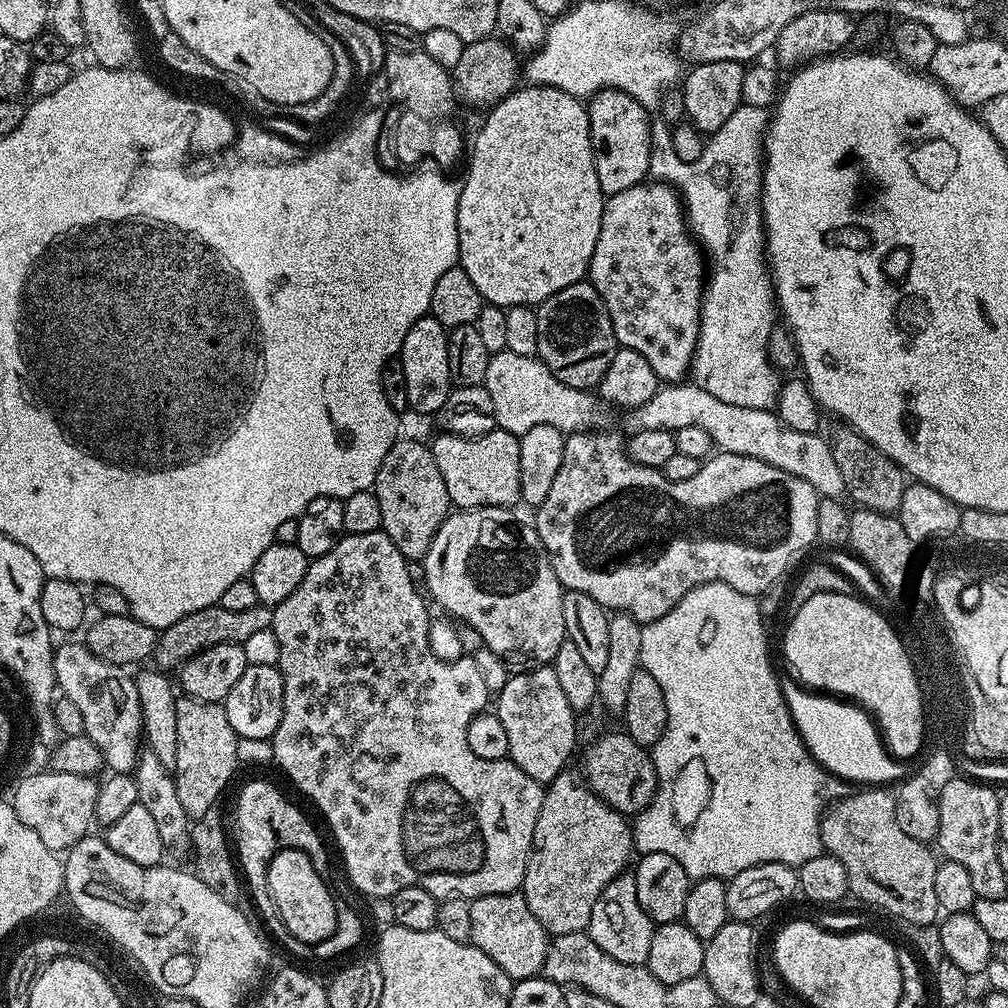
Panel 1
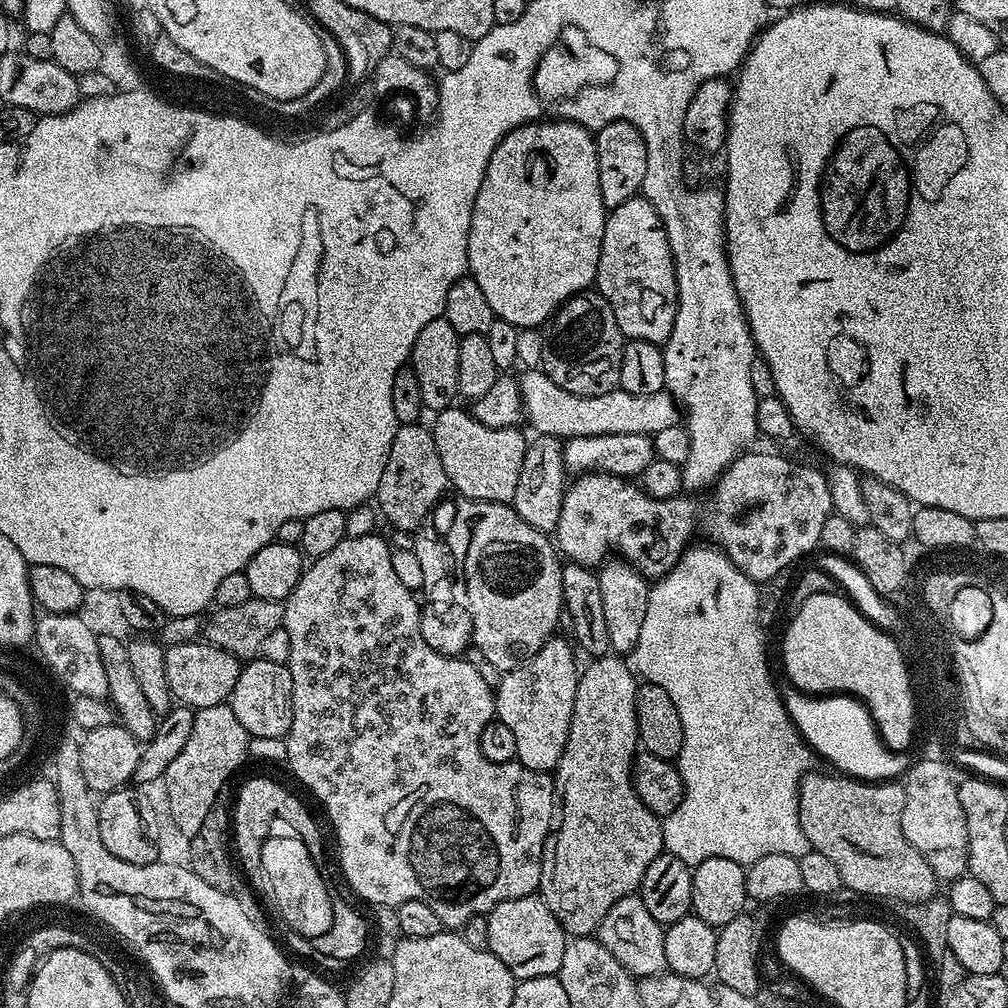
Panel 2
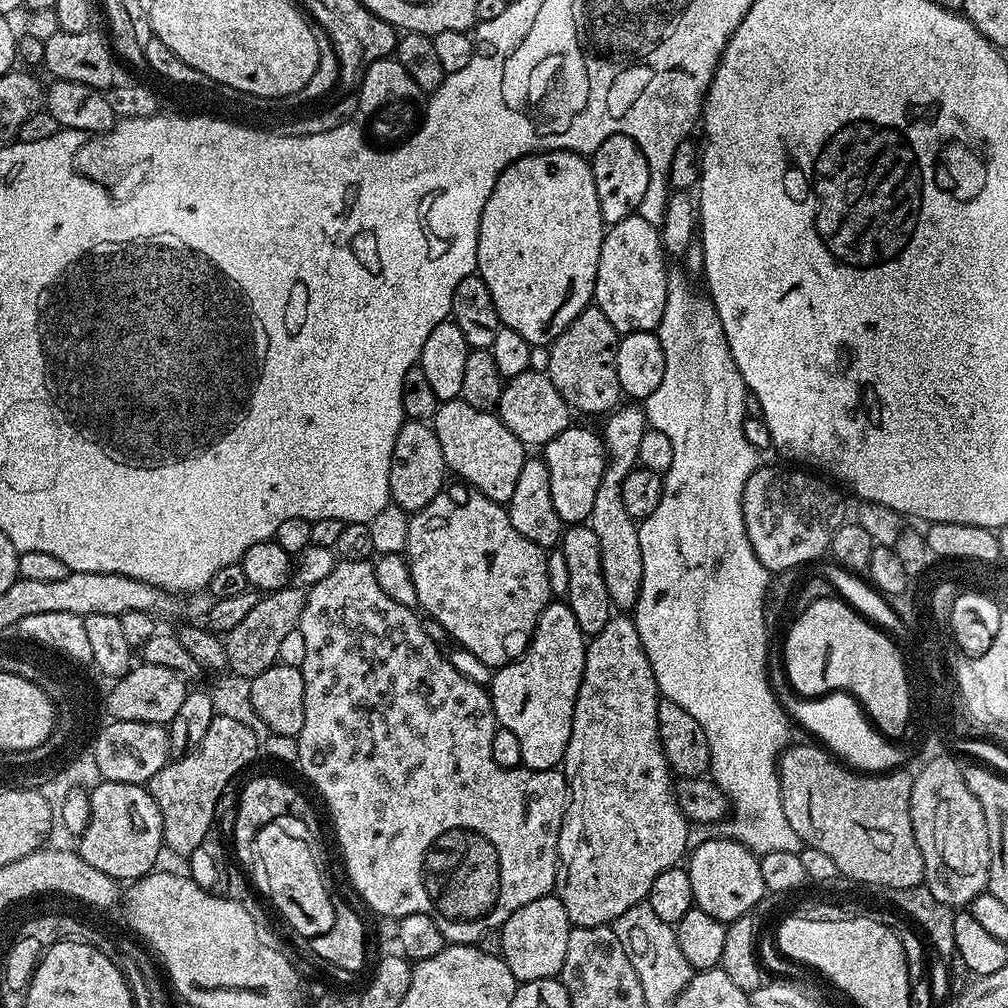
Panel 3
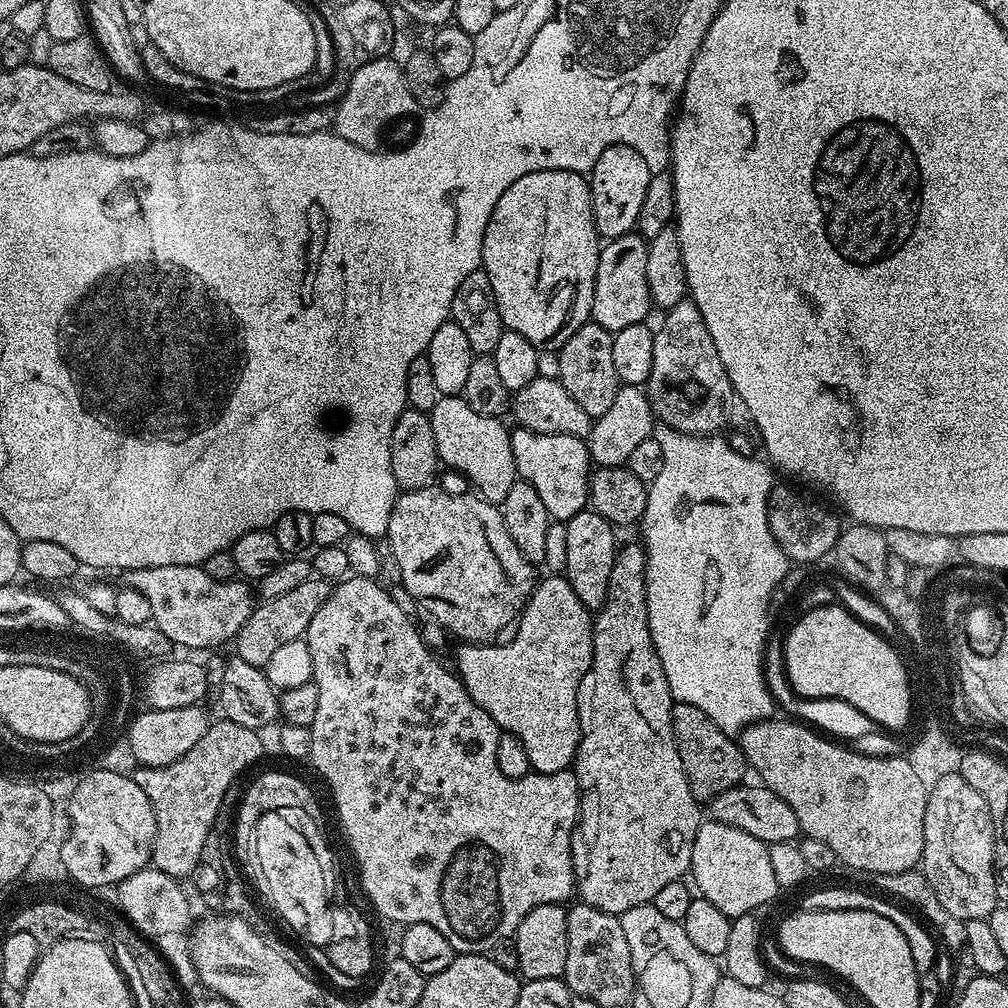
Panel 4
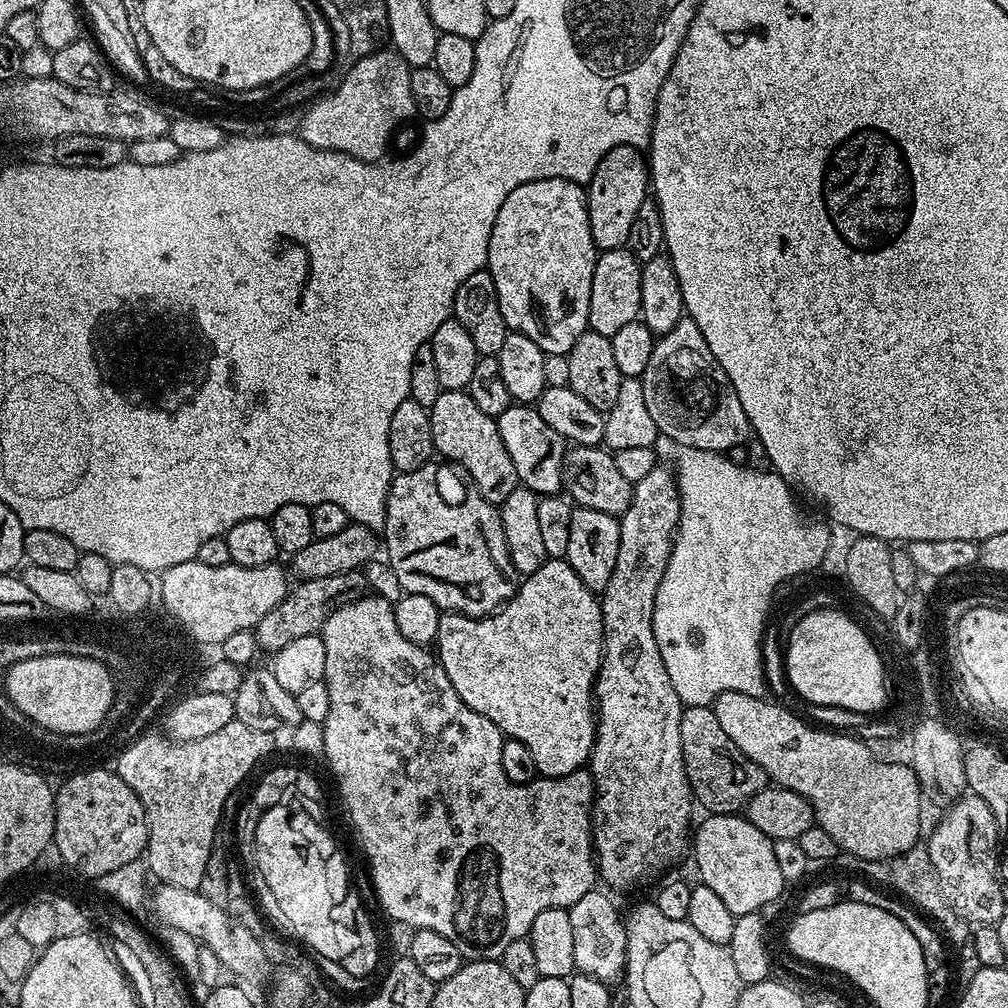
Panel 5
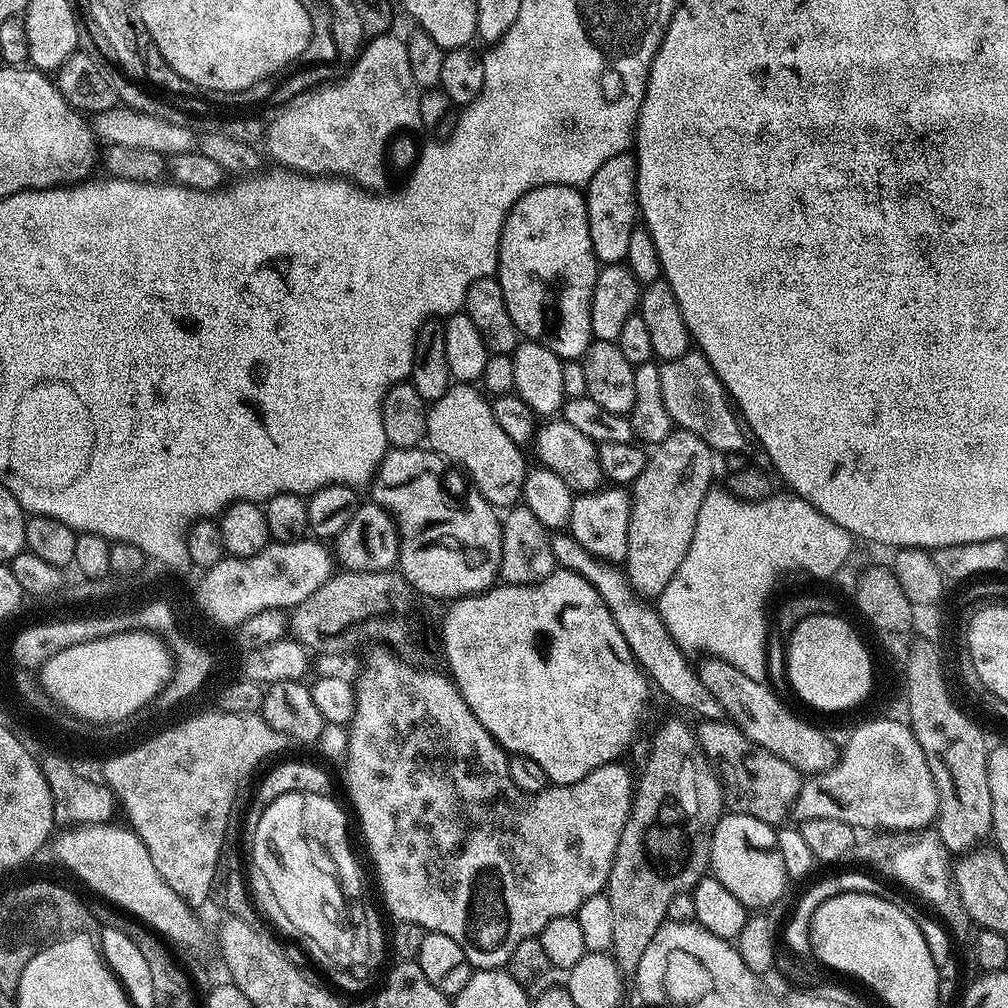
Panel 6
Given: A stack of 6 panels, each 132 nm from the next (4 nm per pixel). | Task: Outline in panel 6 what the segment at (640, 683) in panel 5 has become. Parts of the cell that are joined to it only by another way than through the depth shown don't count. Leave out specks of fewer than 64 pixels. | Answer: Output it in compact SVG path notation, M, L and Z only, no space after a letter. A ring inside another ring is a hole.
M673 430L661 444L651 449L646 470L642 470L636 483L631 485L632 509L622 571L628 578L628 585L645 601L652 602L659 598L662 590L666 590L666 582L674 578L682 558L686 558L686 550L690 550L690 542L694 538L694 522L698 522L698 510L702 510L702 498L714 484L712 457L713 448L702 438L694 433Z

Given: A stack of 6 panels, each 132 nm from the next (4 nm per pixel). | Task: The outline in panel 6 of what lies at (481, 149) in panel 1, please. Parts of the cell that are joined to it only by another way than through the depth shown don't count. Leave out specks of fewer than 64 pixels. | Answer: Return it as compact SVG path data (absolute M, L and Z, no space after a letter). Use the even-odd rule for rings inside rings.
M547 184L546 186L531 188L522 198L518 198L518 202L508 212L508 217L505 218L504 225L500 231L500 249L498 250L496 276L502 286L502 298L506 298L506 310L510 310L510 318L514 318L514 326L520 331L521 337L546 346L555 356L560 357L561 361L580 360L584 352L592 345L594 339L590 314L592 313L592 295L596 285L597 271L598 261L596 255L592 253L592 243L590 242L588 207L584 201L584 192L579 187L570 184Z

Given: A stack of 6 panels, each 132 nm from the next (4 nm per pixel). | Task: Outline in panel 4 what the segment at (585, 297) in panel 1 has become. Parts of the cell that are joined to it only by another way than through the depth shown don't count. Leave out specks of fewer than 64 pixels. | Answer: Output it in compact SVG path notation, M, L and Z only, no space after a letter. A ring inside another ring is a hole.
M595 322L583 324L570 338L566 338L564 345L559 348L558 358L559 382L566 386L566 394L586 410L586 414L593 418L606 414L614 403L614 394L618 394L621 382L614 370L613 333L608 332Z

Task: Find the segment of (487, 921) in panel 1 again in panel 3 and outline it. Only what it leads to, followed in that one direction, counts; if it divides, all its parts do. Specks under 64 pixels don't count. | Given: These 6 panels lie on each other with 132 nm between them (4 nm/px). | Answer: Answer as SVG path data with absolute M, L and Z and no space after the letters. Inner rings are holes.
M543 896L522 910L514 910L510 918L500 925L502 934L502 959L514 974L517 982L526 980L550 980L559 977L562 962L566 962L566 942L574 925L568 921L566 906L562 906L559 896Z

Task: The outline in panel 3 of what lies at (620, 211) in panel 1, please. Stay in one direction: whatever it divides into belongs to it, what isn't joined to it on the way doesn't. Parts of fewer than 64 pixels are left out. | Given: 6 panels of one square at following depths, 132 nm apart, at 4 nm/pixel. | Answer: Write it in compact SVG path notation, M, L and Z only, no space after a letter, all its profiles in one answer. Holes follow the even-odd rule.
M642 214L622 218L622 222L611 225L605 231L596 275L594 304L602 310L602 314L606 314L606 318L610 318L610 326L614 326L616 332L656 332L659 329L668 293L669 269L664 268L664 260L666 261L666 253L664 243L660 240L660 229Z

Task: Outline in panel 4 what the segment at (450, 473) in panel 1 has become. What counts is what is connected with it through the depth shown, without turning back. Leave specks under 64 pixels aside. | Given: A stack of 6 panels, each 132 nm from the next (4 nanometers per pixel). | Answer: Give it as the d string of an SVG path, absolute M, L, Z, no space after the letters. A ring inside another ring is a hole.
M441 396L439 402L432 407L430 415L434 426L436 452L440 456L441 465L445 469L448 467L461 472L484 499L497 506L503 504L506 494L510 494L510 486L514 486L518 479L514 466L514 450L510 446L512 434L509 425L504 425L503 419L478 414L478 410L470 410L470 406L460 396Z

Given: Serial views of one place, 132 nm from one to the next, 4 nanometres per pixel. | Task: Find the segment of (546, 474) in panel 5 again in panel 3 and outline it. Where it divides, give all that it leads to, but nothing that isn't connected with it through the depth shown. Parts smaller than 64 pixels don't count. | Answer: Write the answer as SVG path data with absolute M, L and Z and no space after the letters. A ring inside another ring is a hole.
M569 426L549 444L543 445L542 452L546 470L550 470L550 498L558 518L568 526L585 523L590 510L594 510L594 494L598 494L598 482L602 482L602 474L608 465L603 435L588 428Z

